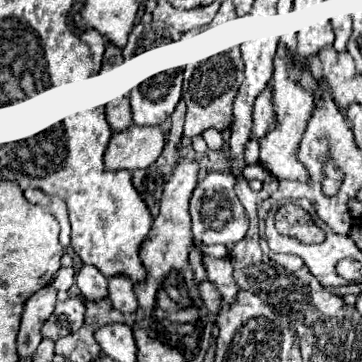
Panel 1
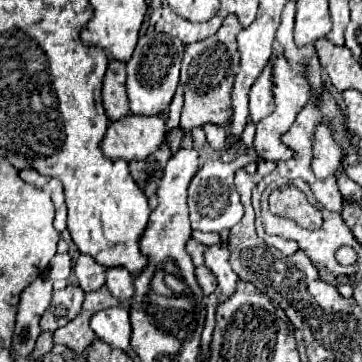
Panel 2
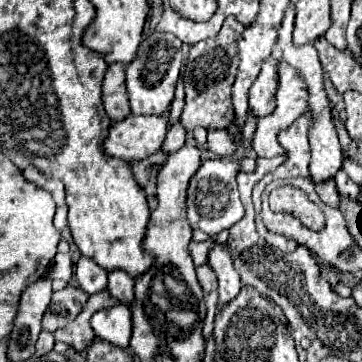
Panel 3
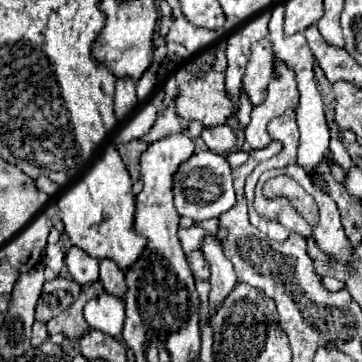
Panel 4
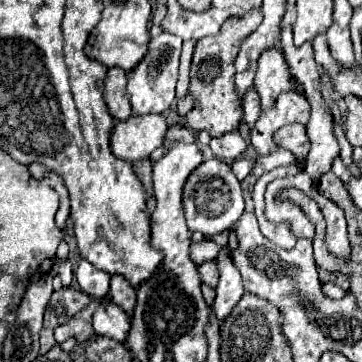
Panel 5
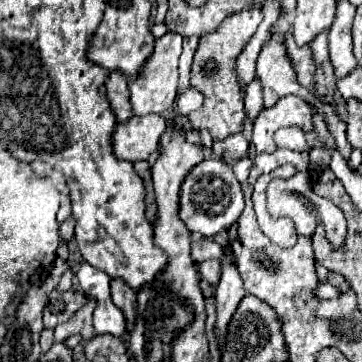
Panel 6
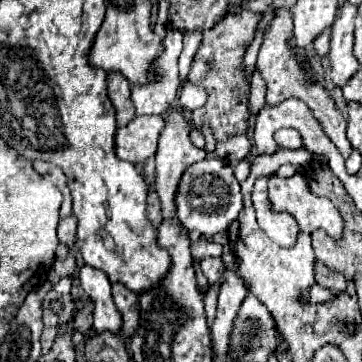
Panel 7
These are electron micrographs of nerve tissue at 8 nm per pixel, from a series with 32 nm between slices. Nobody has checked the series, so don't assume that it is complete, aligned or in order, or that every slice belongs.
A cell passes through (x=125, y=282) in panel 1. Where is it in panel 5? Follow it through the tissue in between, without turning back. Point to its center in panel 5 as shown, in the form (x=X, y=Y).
(x=123, y=294)

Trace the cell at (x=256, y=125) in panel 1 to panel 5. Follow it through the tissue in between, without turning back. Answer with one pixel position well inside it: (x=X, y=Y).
(x=275, y=77)

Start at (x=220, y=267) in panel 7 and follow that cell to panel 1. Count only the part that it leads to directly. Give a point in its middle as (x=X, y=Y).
(x=212, y=298)

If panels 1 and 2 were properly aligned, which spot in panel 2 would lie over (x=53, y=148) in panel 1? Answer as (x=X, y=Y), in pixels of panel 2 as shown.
(x=48, y=133)

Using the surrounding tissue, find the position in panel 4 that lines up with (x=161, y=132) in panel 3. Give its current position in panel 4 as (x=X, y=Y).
(x=150, y=118)

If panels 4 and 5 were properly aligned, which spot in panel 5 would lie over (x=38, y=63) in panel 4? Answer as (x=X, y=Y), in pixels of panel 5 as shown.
(x=30, y=54)

